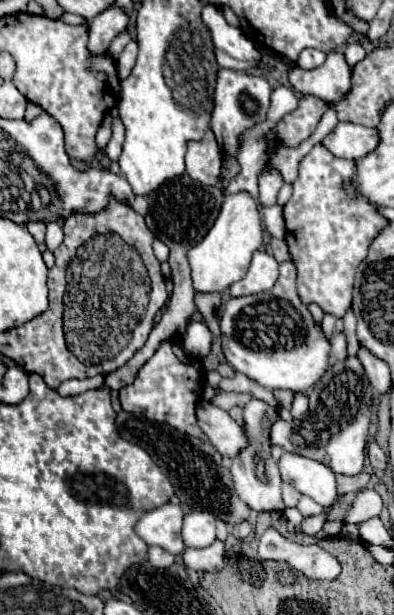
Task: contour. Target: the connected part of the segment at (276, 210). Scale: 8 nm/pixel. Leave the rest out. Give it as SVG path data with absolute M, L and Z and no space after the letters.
M279 205L275 207L261 207L259 211L263 215L265 221L265 229L275 237L275 239L283 239L285 237L285 221L283 221L283 209Z

